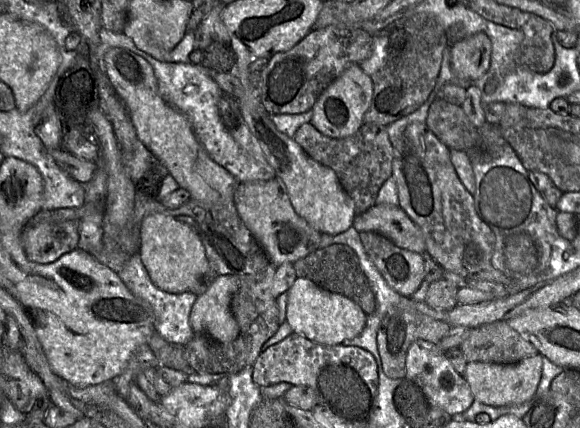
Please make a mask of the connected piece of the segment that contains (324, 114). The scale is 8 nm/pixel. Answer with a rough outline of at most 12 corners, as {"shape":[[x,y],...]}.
{"shape":[[349,65],[318,97],[310,123],[331,138],[364,124],[373,82]]}

